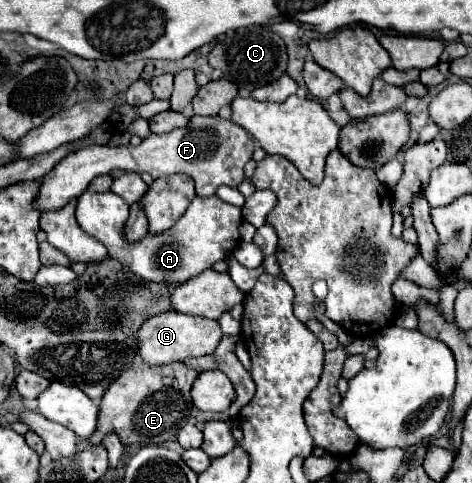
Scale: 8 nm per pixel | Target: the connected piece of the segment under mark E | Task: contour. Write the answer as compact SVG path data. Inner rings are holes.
M144 362L132 364L102 394L96 430L90 438L84 440L84 444L98 446L110 432L114 432L124 446L150 446L174 440L178 436L178 430L186 424L186 418L190 416L190 388L196 376L198 372L192 372L182 362L160 368L148 368L148 364Z

